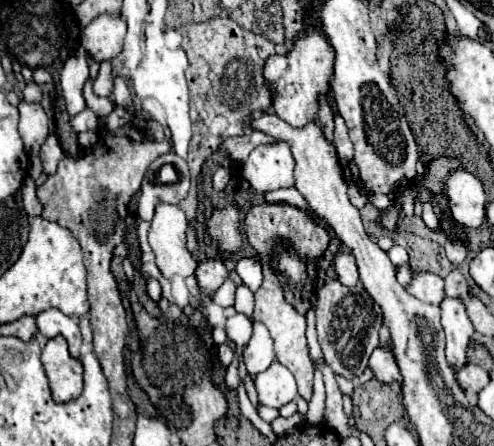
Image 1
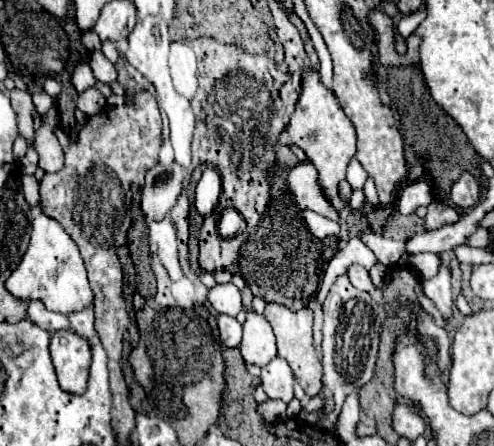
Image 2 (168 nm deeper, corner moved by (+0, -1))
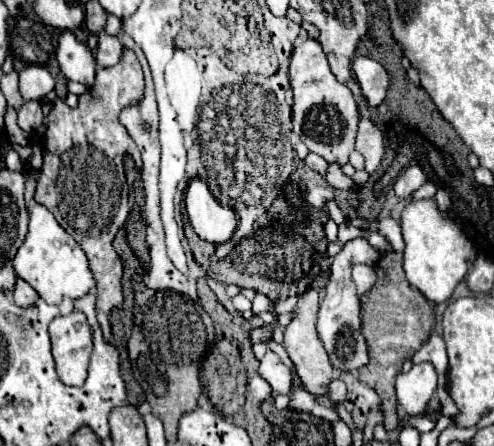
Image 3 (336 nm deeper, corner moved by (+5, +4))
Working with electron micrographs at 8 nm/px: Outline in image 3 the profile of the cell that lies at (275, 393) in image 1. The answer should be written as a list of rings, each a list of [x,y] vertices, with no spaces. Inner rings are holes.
[[[267,350],[267,354],[261,358],[259,374],[269,382],[275,394],[289,394],[291,390],[291,370],[281,362],[281,358]]]

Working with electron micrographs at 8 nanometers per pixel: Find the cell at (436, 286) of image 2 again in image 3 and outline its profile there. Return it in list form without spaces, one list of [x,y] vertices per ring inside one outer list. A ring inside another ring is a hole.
[[[411,200],[401,214],[401,230],[405,238],[403,270],[411,286],[419,288],[433,304],[447,302],[455,286],[465,278],[469,262],[473,260],[473,244],[467,234],[451,220],[443,216],[435,200]]]

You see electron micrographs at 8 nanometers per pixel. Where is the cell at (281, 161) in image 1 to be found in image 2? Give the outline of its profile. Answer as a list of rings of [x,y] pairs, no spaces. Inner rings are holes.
[[[312,165],[288,167],[286,187],[294,193],[300,209],[310,209],[328,219],[338,221],[336,211],[332,209],[332,205],[328,205],[328,201],[324,201],[324,195],[320,193],[320,185],[316,185],[316,169]]]

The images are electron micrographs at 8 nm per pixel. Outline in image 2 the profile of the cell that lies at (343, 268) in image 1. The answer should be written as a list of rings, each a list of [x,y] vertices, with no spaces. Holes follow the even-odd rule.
[[[350,265],[348,267],[348,277],[350,277],[350,283],[360,291],[374,289],[374,285],[372,285],[372,281],[368,277],[368,271],[364,267],[360,267],[360,265]]]

